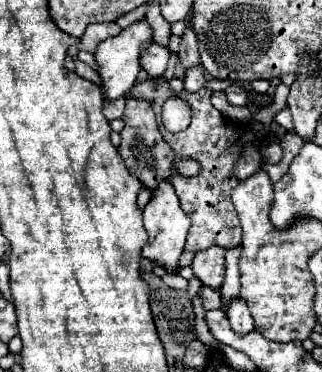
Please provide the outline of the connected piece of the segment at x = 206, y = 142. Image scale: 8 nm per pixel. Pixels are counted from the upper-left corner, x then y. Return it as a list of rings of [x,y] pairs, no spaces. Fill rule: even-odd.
[[[163,77],[147,79],[143,83],[137,83],[127,93],[131,97],[135,97],[135,99],[147,101],[153,107],[153,111],[157,115],[157,121],[159,121],[159,131],[161,131],[163,139],[169,143],[169,147],[173,147],[177,153],[181,153],[185,157],[193,157],[193,159],[201,161],[201,167],[203,167],[201,177],[193,177],[193,179],[173,177],[173,181],[171,181],[173,187],[175,187],[175,193],[179,197],[181,209],[191,219],[185,249],[193,251],[193,253],[199,253],[199,251],[209,249],[213,245],[221,245],[225,249],[241,245],[241,225],[239,225],[237,211],[235,211],[235,207],[231,203],[231,191],[239,183],[239,179],[237,179],[233,169],[235,169],[237,159],[241,157],[243,147],[255,139],[251,123],[239,123],[237,125],[235,121],[229,121],[227,117],[223,117],[211,105],[211,93],[213,91],[209,87],[201,88],[195,93],[189,93],[189,91],[175,93]],[[175,95],[181,95],[183,99],[187,99],[191,103],[191,125],[185,131],[179,131],[179,133],[167,131],[163,127],[163,123],[161,123],[161,107],[169,97],[175,97]]]

